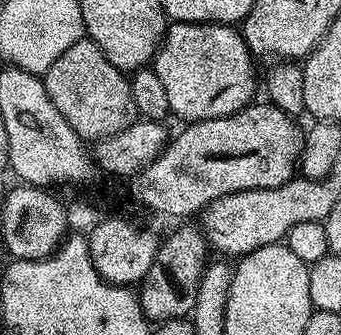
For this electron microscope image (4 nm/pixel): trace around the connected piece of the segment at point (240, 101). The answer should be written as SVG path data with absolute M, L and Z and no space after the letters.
M173 22L165 29L151 67L163 82L170 113L192 122L230 116L254 103L253 91L258 91L259 80L249 73L248 59L245 38L236 27L216 22Z

